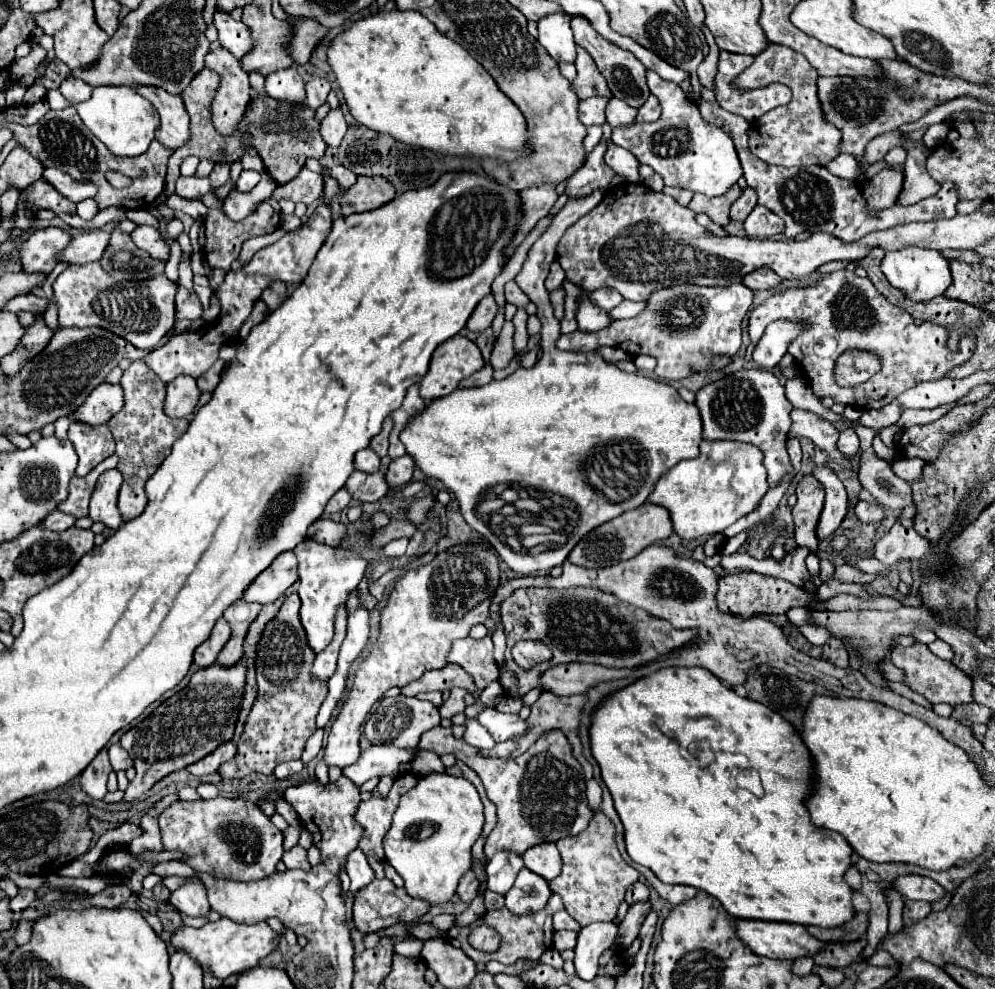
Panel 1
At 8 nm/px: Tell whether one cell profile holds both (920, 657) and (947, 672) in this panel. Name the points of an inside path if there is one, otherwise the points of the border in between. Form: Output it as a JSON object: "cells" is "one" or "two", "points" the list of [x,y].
{"cells":"one","points":[[934,662]]}

